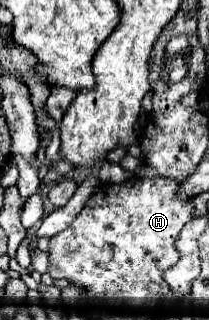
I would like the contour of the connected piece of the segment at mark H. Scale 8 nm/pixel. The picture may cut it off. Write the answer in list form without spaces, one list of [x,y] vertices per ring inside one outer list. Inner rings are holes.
[[[129,178],[121,184],[103,184],[85,202],[71,226],[49,240],[49,274],[55,280],[69,280],[95,300],[171,300],[169,286],[161,274],[177,262],[173,242],[193,216],[193,202],[177,198],[179,182],[173,178]]]

